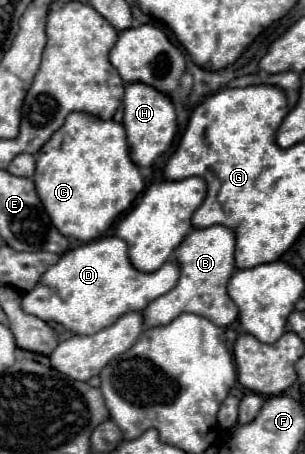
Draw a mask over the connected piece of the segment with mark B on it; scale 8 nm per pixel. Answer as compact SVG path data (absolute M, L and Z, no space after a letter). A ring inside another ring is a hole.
M213 225L207 229L191 231L183 239L183 243L175 249L175 261L181 263L179 281L169 293L157 297L145 307L143 311L145 325L167 325L175 317L179 317L183 311L203 315L205 319L211 319L211 323L219 327L231 325L239 315L237 305L227 293L227 281L235 273L235 257L233 257L235 243L237 243L235 231L223 225Z

